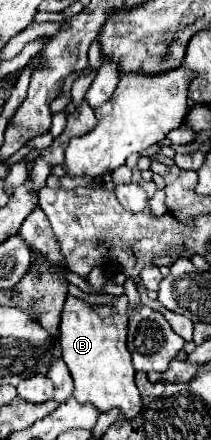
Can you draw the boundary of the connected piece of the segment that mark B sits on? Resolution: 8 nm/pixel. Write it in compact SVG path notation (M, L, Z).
M69 295L65 299L59 323L61 357L67 363L67 369L75 381L73 397L79 403L91 403L99 409L99 413L119 409L121 419L131 419L139 415L143 401L135 385L135 367L131 361L131 353L127 351L129 324L129 317L125 315L125 307L128 307L127 296L119 296L113 307L119 309L119 315L113 315L111 319L101 319L83 299Z

